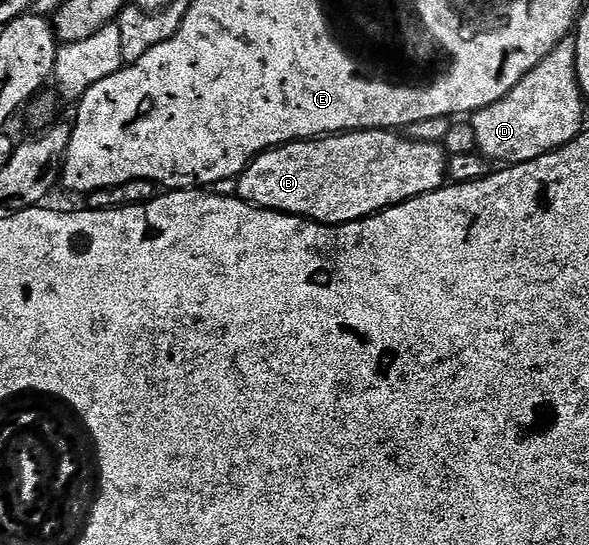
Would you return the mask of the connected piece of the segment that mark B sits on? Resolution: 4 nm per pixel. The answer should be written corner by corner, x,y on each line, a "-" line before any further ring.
359,129
353,133
327,135
309,141
293,141
291,145
279,145
276,149
266,150
259,157
255,157
246,166
245,171
237,177
236,186
238,185
238,190
236,190
236,193
241,200
247,201
249,205
257,205
259,209
273,209
275,213
291,213
294,217
305,217
307,221
317,221
319,225
343,225
344,223
352,223
382,213
394,205
411,201
420,195
428,195
432,191
442,188
448,181
446,176
447,160
448,154
442,145
413,141
411,137
389,129

